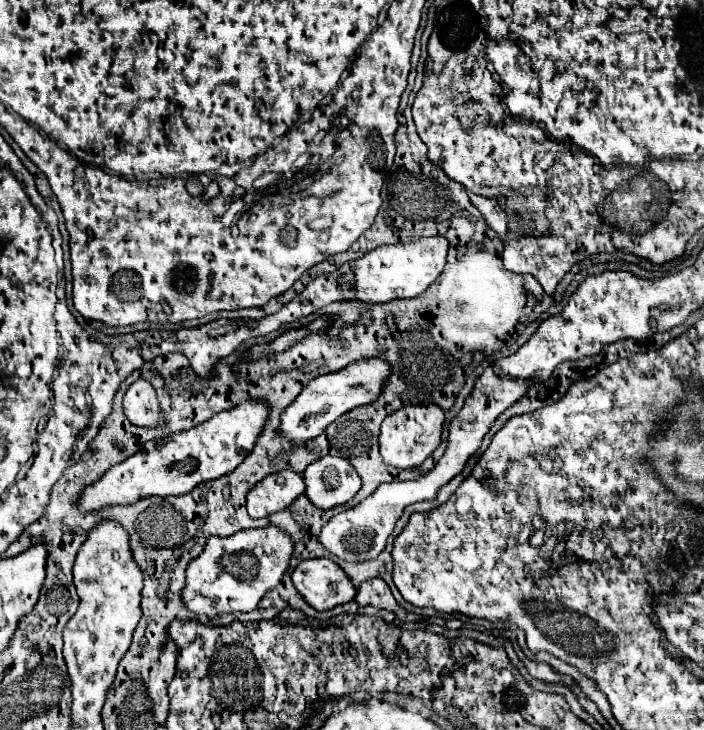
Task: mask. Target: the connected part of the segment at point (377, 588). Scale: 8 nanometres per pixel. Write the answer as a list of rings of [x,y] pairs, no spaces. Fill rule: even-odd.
[[[380,578],[360,584],[358,594],[356,594],[356,602],[360,606],[376,606],[376,608],[390,610],[390,612],[398,614],[400,620],[406,618],[406,610],[402,606],[398,606],[398,602],[394,600],[388,584],[384,584],[384,580],[380,580]]]

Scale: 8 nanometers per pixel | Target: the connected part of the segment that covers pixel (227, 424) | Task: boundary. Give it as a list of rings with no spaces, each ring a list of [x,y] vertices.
[[[244,400],[236,408],[218,412],[188,432],[150,440],[134,456],[110,468],[94,486],[84,488],[78,508],[80,512],[92,512],[108,504],[132,504],[146,496],[180,496],[200,482],[220,478],[252,452],[268,416],[270,406],[266,400]]]

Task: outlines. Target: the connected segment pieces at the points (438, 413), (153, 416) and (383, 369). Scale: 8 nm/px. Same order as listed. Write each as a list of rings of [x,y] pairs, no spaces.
[[[414,404],[402,406],[392,412],[380,426],[380,454],[386,464],[396,468],[416,468],[420,466],[440,444],[440,434],[444,426],[444,410],[436,404]]]
[[[138,378],[124,396],[124,414],[134,426],[162,426],[164,416],[160,412],[158,396],[152,384]]]
[[[364,358],[364,360],[356,360],[348,364],[346,368],[338,372],[330,372],[330,374],[314,378],[282,414],[280,436],[298,440],[298,442],[320,436],[328,424],[332,424],[336,418],[340,418],[348,410],[376,402],[376,396],[380,396],[388,374],[392,374],[392,366],[386,360]]]

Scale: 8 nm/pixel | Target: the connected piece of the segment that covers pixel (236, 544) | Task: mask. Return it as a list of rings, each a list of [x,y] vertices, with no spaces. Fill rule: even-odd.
[[[274,524],[240,530],[228,538],[210,538],[204,552],[188,564],[186,588],[182,592],[184,604],[198,618],[212,618],[220,612],[250,612],[266,592],[280,584],[292,552],[292,538]]]

